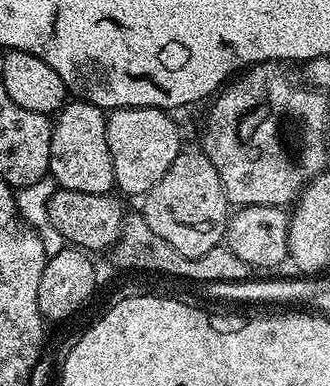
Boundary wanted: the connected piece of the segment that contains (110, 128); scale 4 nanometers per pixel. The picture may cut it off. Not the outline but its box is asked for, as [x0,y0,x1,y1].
[106,107,182,198]

